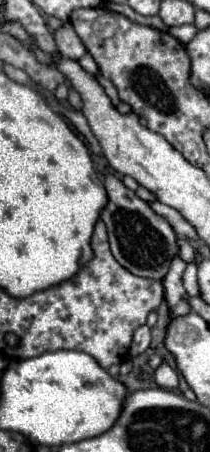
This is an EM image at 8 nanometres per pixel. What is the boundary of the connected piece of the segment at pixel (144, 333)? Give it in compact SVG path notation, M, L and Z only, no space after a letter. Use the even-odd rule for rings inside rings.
M139 326L133 334L133 344L131 344L129 354L139 356L149 348L149 344L151 344L151 330L147 326Z

